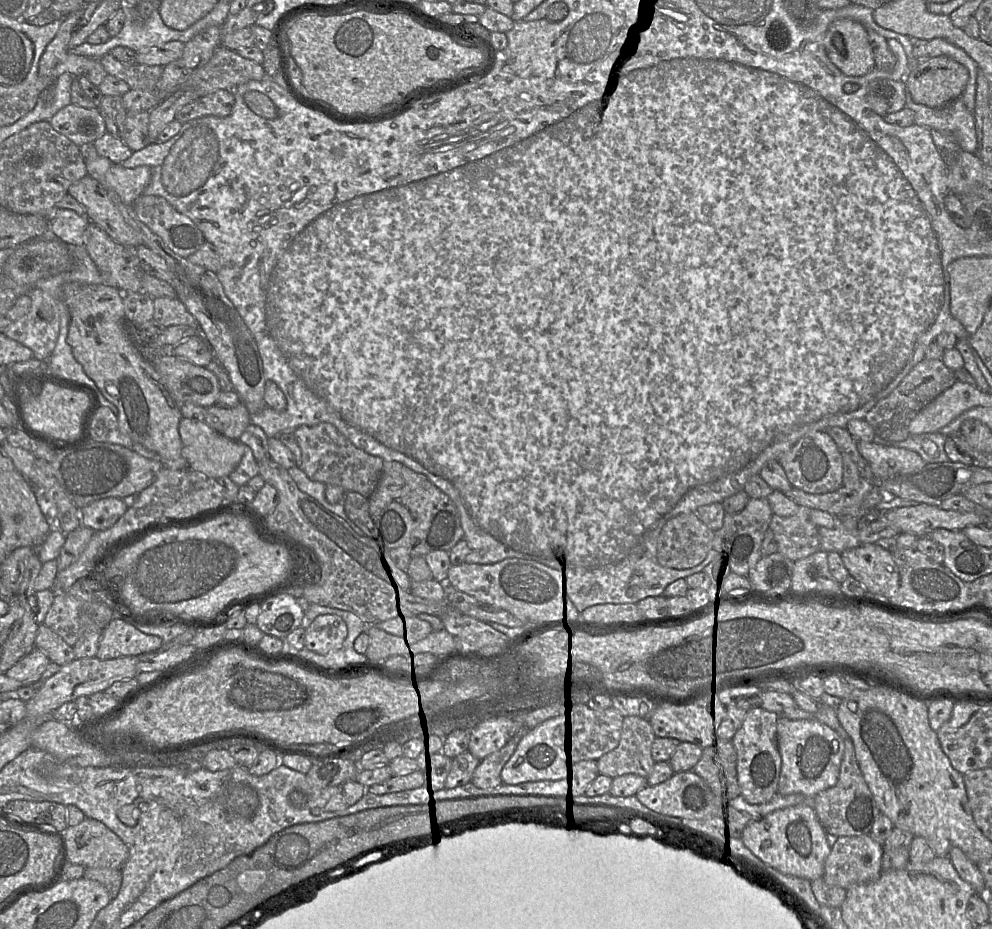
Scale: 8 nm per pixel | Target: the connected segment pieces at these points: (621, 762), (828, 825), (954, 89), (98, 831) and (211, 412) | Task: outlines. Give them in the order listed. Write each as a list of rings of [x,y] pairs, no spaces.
[[[624,717],[618,746],[597,760],[599,774],[611,778],[636,774],[647,778],[655,764],[651,754],[655,738],[648,719]]]
[[[844,739],[843,745],[844,751],[837,783],[813,797],[813,809],[828,834],[836,837],[866,835],[870,833],[875,819],[881,812],[864,780],[852,740]]]
[[[937,56],[927,59],[921,57],[918,58],[916,65],[912,63],[909,75],[906,76],[906,88],[914,103],[930,108],[943,108],[962,96],[968,80],[967,68],[950,57]]]
[[[85,818],[76,826],[62,830],[68,862],[85,868],[120,869],[129,859],[124,842],[102,822]]]
[[[243,403],[233,408],[213,405],[206,408],[204,422],[219,434],[231,440],[239,440],[250,425],[250,413]]]

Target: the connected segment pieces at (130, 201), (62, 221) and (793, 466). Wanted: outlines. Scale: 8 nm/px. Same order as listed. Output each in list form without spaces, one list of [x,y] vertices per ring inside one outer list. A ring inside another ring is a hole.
[[[112,164],[105,174],[105,188],[113,190],[124,204],[133,205],[150,180],[149,166],[124,168],[119,164]]]
[[[63,210],[49,219],[50,231],[67,245],[84,246],[84,232],[90,223],[86,215]]]
[[[810,431],[779,458],[785,474],[793,487],[814,494],[824,494],[843,484],[843,458],[839,447],[826,431]]]

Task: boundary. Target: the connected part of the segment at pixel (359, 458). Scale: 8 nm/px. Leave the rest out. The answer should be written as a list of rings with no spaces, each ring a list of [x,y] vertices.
[[[327,422],[300,426],[293,433],[301,450],[300,469],[313,481],[338,485],[369,498],[378,485],[384,460],[356,447],[337,428]]]

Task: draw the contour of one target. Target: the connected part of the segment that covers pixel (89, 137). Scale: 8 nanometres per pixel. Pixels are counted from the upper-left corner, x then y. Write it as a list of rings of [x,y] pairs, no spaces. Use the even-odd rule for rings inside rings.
[[[72,103],[59,110],[48,122],[55,131],[79,147],[93,144],[107,132],[98,108],[87,109]]]

